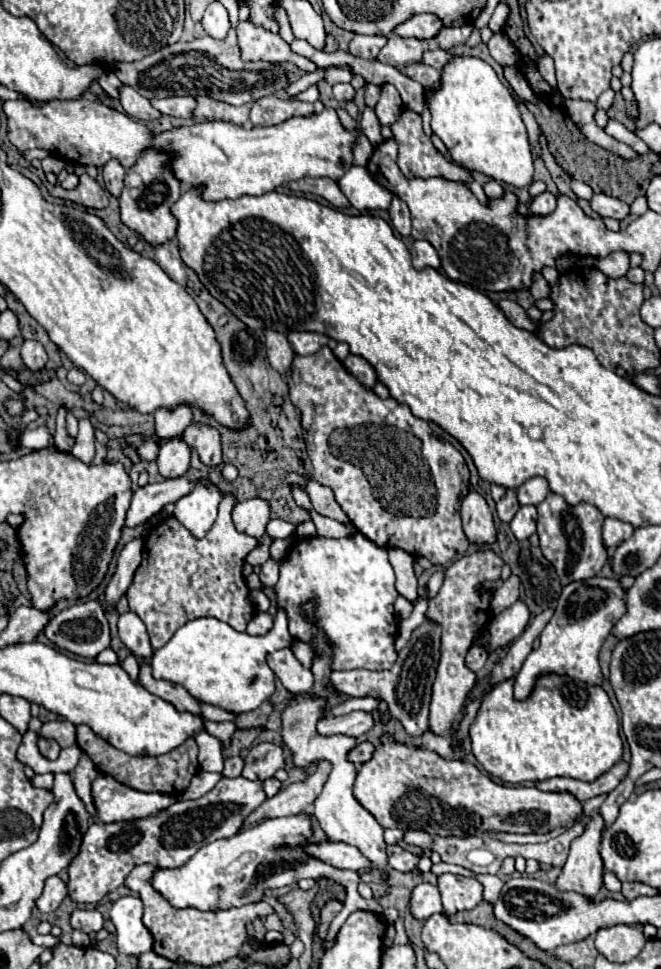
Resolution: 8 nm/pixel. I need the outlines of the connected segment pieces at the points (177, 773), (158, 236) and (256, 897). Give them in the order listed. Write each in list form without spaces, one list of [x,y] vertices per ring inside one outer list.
[[[78,725],[76,727],[76,743],[82,751],[88,753],[88,757],[94,761],[94,765],[100,773],[106,773],[106,775],[114,777],[118,783],[132,787],[136,791],[158,791],[158,793],[178,797],[190,785],[190,779],[200,771],[198,759],[196,759],[198,745],[194,739],[188,739],[184,745],[180,745],[174,751],[160,755],[160,757],[132,757],[132,755],[126,755],[126,753],[114,749],[108,741],[98,737],[88,725]]]
[[[148,149],[140,155],[138,163],[128,169],[124,179],[124,191],[120,195],[120,219],[126,227],[142,235],[142,239],[150,245],[162,245],[176,237],[178,221],[170,213],[170,207],[180,197],[180,183],[174,179],[168,169],[170,155],[160,153],[156,149]]]
[[[308,813],[266,819],[250,829],[238,831],[234,837],[218,839],[210,845],[204,845],[178,869],[156,867],[152,885],[176,909],[194,907],[202,911],[214,911],[214,909],[232,909],[254,901],[262,901],[266,889],[286,887],[304,877],[334,879],[336,883],[348,889],[348,907],[342,909],[328,927],[326,939],[332,941],[350,913],[358,909],[374,911],[376,907],[374,901],[366,901],[358,895],[356,887],[360,883],[360,877],[356,871],[334,869],[332,865],[326,865],[324,861],[310,857],[302,849],[302,845],[306,845],[310,837],[312,837],[312,821]]]

